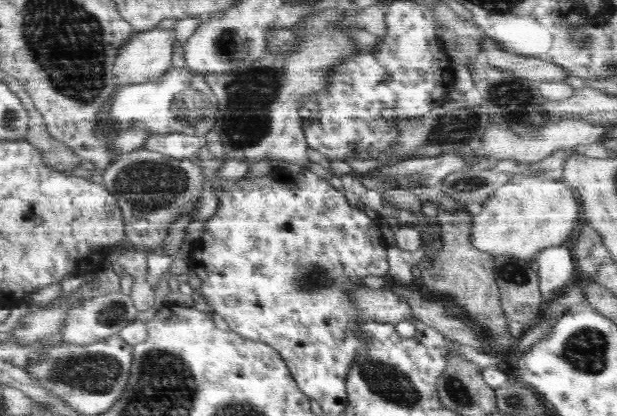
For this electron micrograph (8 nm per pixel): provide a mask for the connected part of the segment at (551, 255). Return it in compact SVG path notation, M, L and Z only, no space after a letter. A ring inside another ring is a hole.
M564 243L543 248L542 252L536 256L535 262L540 267L537 275L544 304L558 298L577 277L574 258Z

